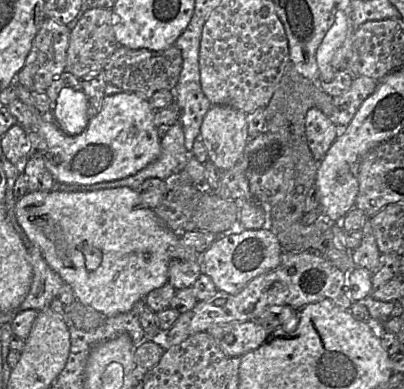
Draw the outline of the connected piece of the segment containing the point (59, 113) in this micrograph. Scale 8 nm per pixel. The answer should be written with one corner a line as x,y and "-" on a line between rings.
64,87
58,94
55,117
61,131
80,134
88,124
89,103
82,90

